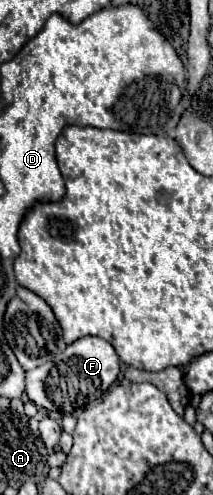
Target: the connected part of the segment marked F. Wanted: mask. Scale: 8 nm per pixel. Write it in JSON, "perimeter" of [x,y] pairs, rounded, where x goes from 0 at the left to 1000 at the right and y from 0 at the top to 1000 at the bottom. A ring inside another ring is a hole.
{"perimeter":[[[385,681],[319,697],[291,717],[263,717],[235,733],[122,754],[122,798],[150,814],[225,830],[282,830],[291,838],[347,834],[347,826],[451,810],[545,770],[554,754],[563,725],[535,701],[469,681]]]}

